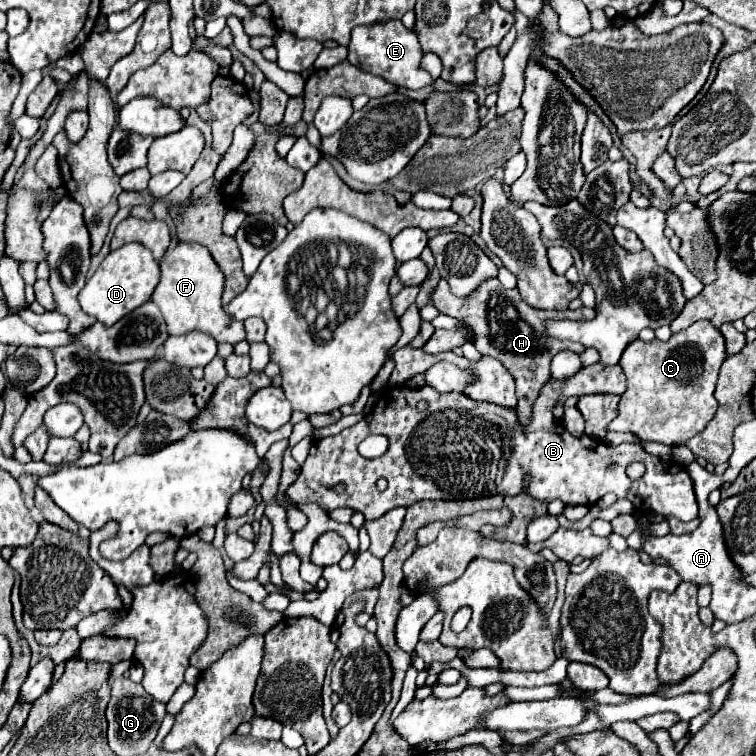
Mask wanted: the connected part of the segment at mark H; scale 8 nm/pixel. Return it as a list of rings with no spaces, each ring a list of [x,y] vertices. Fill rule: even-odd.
[[[496,277],[482,281],[470,295],[456,297],[450,291],[450,285],[440,279],[434,291],[434,305],[440,313],[448,313],[454,317],[462,317],[474,331],[474,347],[482,355],[490,355],[498,359],[516,381],[516,397],[518,397],[518,415],[522,423],[526,423],[526,415],[530,415],[532,403],[538,397],[542,383],[550,379],[550,361],[562,349],[572,349],[582,353],[584,347],[580,343],[552,343],[542,335],[542,319],[592,319],[594,309],[580,307],[576,311],[546,311],[528,307],[518,289],[504,289]]]

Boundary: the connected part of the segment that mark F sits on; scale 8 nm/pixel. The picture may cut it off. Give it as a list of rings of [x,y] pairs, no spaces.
[[[178,243],[176,249],[160,261],[160,271],[160,283],[154,289],[152,301],[160,307],[170,335],[202,331],[212,335],[218,343],[236,343],[244,339],[242,321],[236,321],[222,311],[220,295],[224,287],[224,275],[206,247],[198,243]]]

